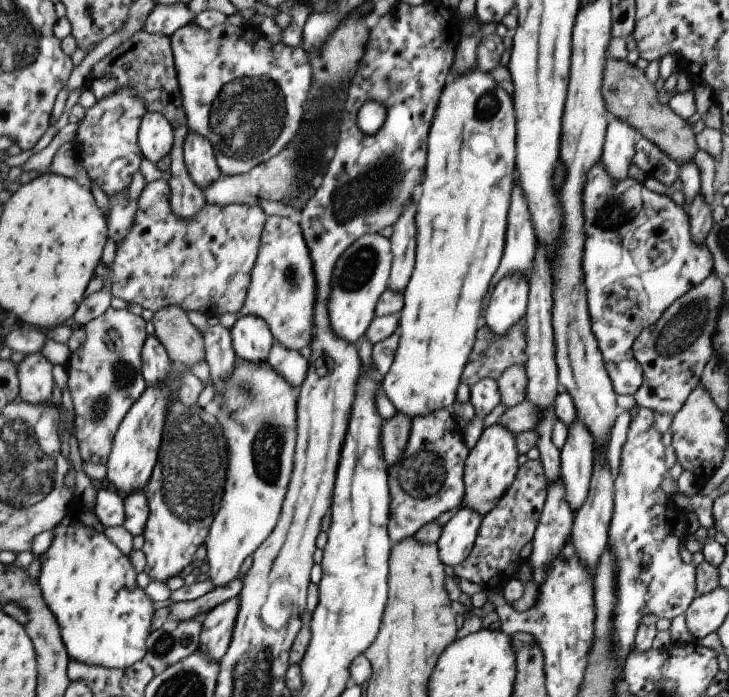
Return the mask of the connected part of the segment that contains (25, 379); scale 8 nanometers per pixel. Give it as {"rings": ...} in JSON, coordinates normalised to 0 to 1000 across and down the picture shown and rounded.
{"rings":[[[53,506],[34,509],[22,522],[25,568],[30,575],[52,581],[64,580],[73,560],[71,522]]]}

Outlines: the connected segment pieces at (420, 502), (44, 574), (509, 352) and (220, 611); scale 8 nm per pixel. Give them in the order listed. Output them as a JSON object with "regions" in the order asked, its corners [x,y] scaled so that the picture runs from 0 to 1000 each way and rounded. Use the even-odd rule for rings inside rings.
{"regions":[[[[601,585],[562,603],[560,630],[549,659],[529,673],[536,717],[531,766],[536,778],[567,770],[578,755],[597,746],[605,735],[632,726],[634,674],[643,646],[638,643],[634,626],[635,618],[617,585]]],[[[107,716],[95,720],[91,736],[74,755],[67,786],[52,798],[55,819],[51,829],[56,855],[77,887],[82,914],[95,945],[148,960],[169,960],[196,947],[199,917],[210,872],[209,861],[188,842],[185,821],[170,796],[145,769],[144,758],[128,733],[121,735]]],[[[712,458],[702,469],[698,469],[689,481],[672,478],[669,468],[658,465],[652,478],[649,496],[643,504],[641,519],[631,537],[630,548],[638,554],[649,554],[656,545],[675,542],[682,545],[687,535],[700,525],[717,527],[723,516],[722,488],[719,481],[719,459]]],[[[325,857],[311,859],[277,885],[278,897],[272,912],[272,933],[288,948],[298,951],[309,938],[317,918],[325,871]]]]}

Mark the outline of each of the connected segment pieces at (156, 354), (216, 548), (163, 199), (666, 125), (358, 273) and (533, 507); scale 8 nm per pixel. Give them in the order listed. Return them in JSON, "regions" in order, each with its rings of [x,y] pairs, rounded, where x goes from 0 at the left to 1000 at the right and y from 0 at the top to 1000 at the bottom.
{"regions":[[[[202,479],[192,502],[192,532],[200,554],[217,552],[225,547],[235,531],[235,522],[237,519],[232,516],[225,496],[211,479]]],[[[324,514],[305,551],[305,572],[296,603],[311,634],[311,663],[305,717],[289,745],[280,775],[283,786],[280,805],[287,809],[284,832],[289,832],[294,842],[306,841],[328,829],[331,806],[366,772],[380,749],[401,676],[406,633],[405,555],[374,531],[365,516],[347,519]]],[[[224,257],[204,261],[193,271],[177,333],[158,354],[151,382],[151,425],[166,428],[177,438],[191,436],[210,449],[229,438],[243,438],[255,449],[267,445],[283,455],[325,451],[336,433],[365,307],[355,294],[280,291],[267,307],[246,313],[235,304],[232,275]]],[[[831,77],[823,128],[835,166],[863,176],[877,197],[898,207],[930,238],[949,230],[956,215],[951,188],[945,178],[920,161],[914,149],[901,145],[901,131],[879,99],[857,85],[845,85]]],[[[512,333],[497,336],[486,344],[460,374],[450,428],[450,458],[455,475],[468,488],[491,495],[498,485],[513,455],[517,429],[529,415],[536,377],[535,344]]],[[[739,659],[726,660],[711,669],[704,692],[687,710],[680,725],[660,742],[646,792],[620,816],[623,825],[657,838],[665,849],[689,845],[690,838],[712,815],[712,789],[730,773],[749,713],[750,692]]]]}

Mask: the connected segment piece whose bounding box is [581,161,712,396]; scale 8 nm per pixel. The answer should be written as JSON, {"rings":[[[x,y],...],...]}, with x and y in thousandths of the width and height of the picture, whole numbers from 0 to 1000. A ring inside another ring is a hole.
{"rings":[[[819,231],[819,235],[807,244],[802,250],[805,258],[800,268],[800,284],[798,284],[798,311],[800,311],[800,327],[801,327],[801,354],[800,354],[800,370],[797,370],[797,385],[801,399],[801,409],[804,413],[804,440],[809,456],[809,472],[816,484],[816,491],[822,498],[827,525],[830,534],[835,541],[837,549],[840,551],[842,565],[845,567],[867,567],[875,560],[881,547],[881,531],[877,521],[870,515],[867,504],[867,494],[871,484],[882,473],[886,468],[896,465],[905,453],[907,449],[933,425],[937,425],[948,412],[956,410],[964,399],[970,399],[975,393],[977,387],[977,367],[973,357],[967,353],[967,349],[955,349],[949,339],[945,336],[945,311],[941,306],[941,297],[927,294],[912,280],[889,274],[882,268],[881,263],[875,263],[868,257],[860,255],[845,260],[840,257],[829,242],[829,238]]]}

